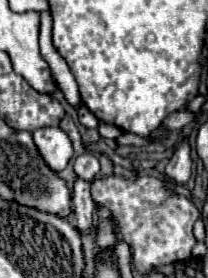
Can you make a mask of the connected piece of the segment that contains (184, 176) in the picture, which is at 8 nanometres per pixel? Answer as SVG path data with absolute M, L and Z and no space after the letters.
M182 142L178 146L178 150L174 152L174 156L170 158L170 162L166 164L164 174L172 180L174 186L182 186L190 180L190 172L192 172L192 160L190 160L190 148L186 142Z

